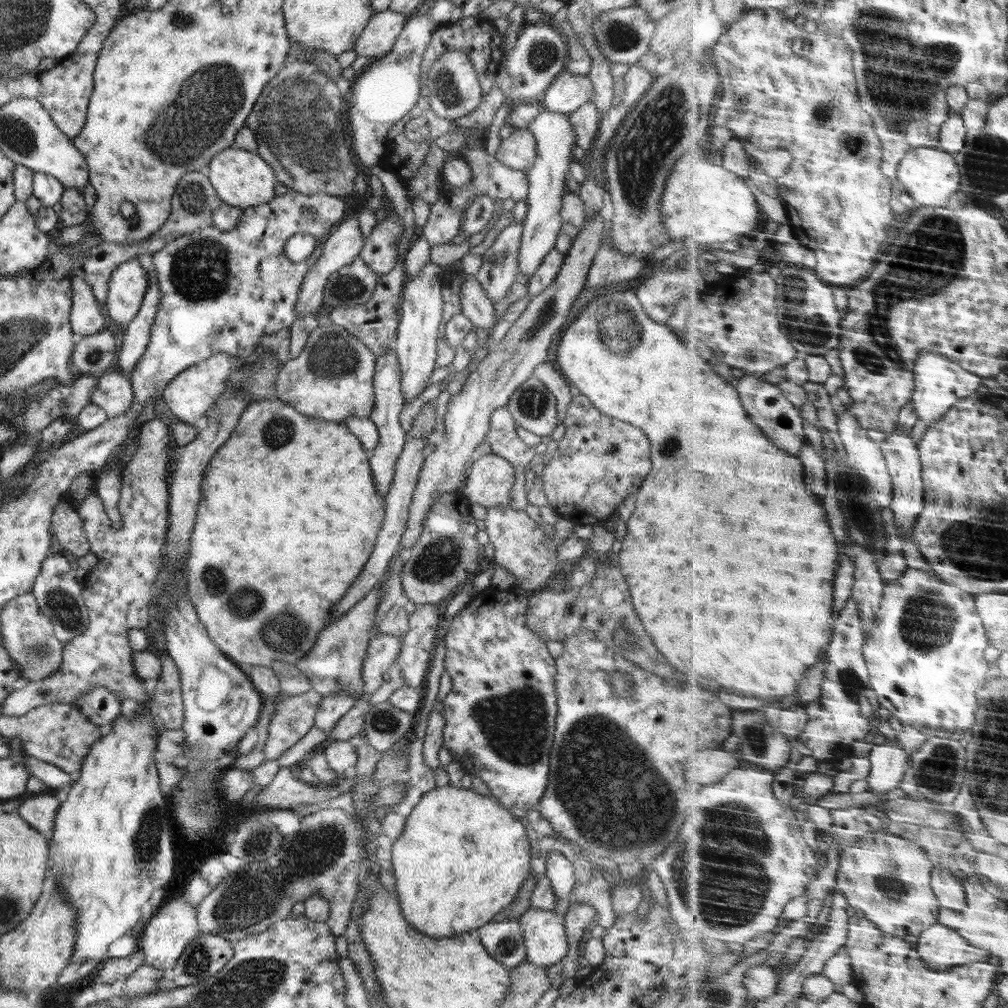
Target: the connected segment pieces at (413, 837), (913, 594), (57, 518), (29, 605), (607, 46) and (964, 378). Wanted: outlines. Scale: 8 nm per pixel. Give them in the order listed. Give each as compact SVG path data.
M446 785L423 794L406 817L403 833L392 845L392 867L399 907L410 927L430 938L474 933L492 921L518 894L531 872L531 852L524 825L494 797Z
M910 567L902 578L886 585L878 617L869 630L865 658L882 707L896 715L902 724L921 731L927 726L934 732L954 732L976 724L980 710L979 690L990 681L990 663L986 660L990 644L989 631L978 612L975 594Z
M66 494L54 507L50 531L61 549L68 554L81 557L89 553L89 542L83 529L83 522L77 513L77 507Z
M31 591L10 599L2 607L1 633L4 649L8 651L12 661L20 667L25 681L29 683L42 681L60 667L64 645L55 638L52 622L41 612Z
M635 4L601 12L594 19L592 30L598 48L611 63L631 65L638 63L640 57L649 52L649 44L655 33L655 23L646 10Z
M924 349L920 353L915 371L917 392L913 400L922 424L925 422L927 426L941 421L960 400L975 396L977 390L984 390L982 376L966 370L960 363L930 349Z

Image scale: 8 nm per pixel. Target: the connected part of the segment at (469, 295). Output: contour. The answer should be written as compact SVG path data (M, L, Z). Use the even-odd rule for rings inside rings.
M462 274L467 281L460 285L460 300L462 315L467 316L474 328L493 330L497 316L494 314L494 305L488 299L486 291L479 284L479 280L472 274Z

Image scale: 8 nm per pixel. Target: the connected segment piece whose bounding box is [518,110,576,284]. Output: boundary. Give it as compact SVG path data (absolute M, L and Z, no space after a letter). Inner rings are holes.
M541 110L529 124L528 130L534 135L536 141L536 158L530 166L530 170L526 173L529 182L526 200L528 210L522 226L522 239L518 257L518 275L522 275L527 280L527 284L529 278L541 265L543 256L554 249L562 228L562 198L567 194L565 190L566 178L570 174L570 163L574 159L572 150L576 146L574 129L566 115Z

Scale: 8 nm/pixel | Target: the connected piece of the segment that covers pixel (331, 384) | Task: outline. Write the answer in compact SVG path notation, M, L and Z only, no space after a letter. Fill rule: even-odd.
M331 322L318 326L310 333L304 350L282 366L275 382L275 398L292 405L300 414L316 416L328 422L343 424L349 416L369 418L375 403L375 359L375 354L342 326L336 326Z

